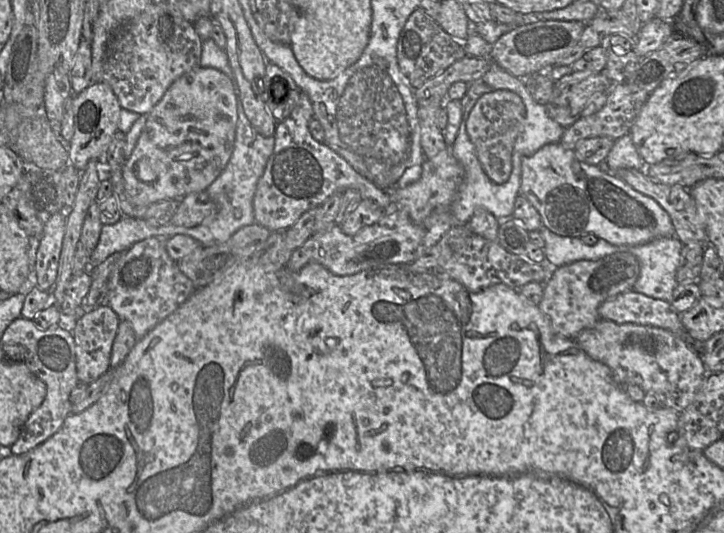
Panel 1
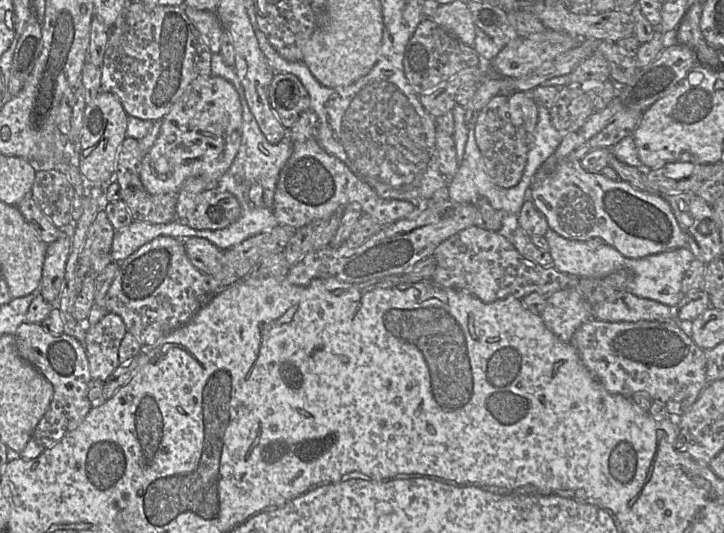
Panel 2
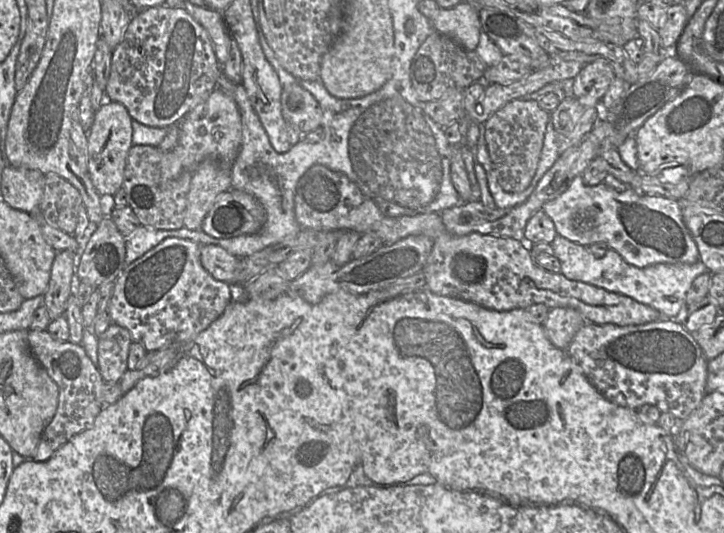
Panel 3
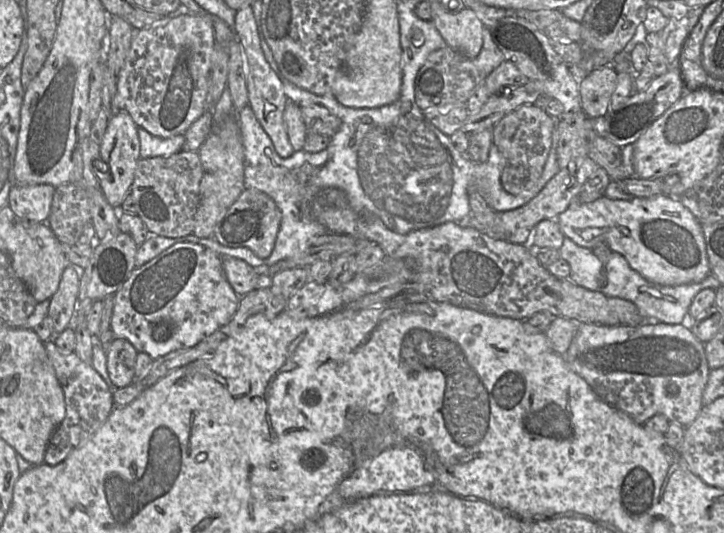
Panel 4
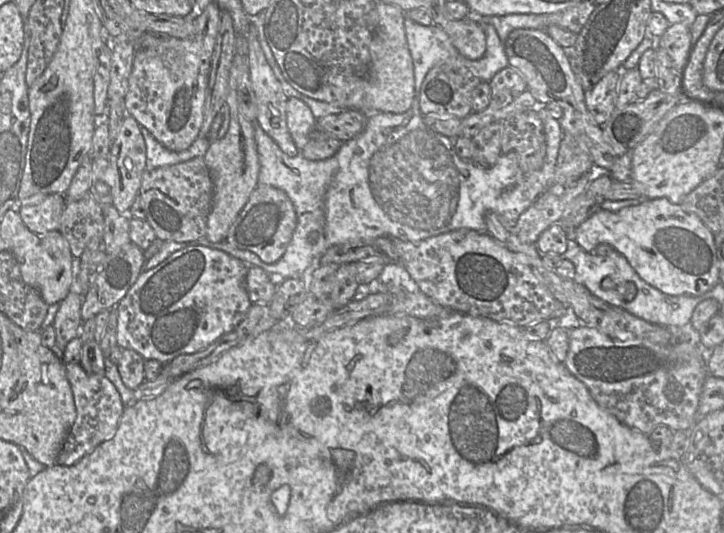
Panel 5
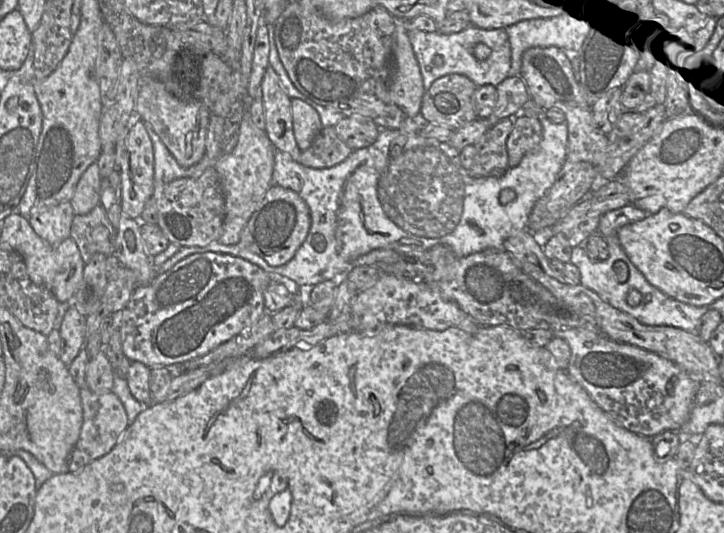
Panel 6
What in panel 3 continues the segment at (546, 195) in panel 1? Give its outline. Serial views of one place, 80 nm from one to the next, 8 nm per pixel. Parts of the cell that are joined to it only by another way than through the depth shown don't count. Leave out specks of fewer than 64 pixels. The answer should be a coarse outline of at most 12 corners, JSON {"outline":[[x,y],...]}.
{"outline":[[579,175],[542,211],[639,268],[700,260],[678,200]]}

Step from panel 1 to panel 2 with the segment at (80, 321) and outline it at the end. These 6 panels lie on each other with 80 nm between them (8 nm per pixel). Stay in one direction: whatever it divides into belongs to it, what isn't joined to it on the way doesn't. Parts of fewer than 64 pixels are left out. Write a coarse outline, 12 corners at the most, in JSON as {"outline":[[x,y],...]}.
{"outline":[[109,311],[86,326],[84,349],[93,381],[120,365],[127,328]]}

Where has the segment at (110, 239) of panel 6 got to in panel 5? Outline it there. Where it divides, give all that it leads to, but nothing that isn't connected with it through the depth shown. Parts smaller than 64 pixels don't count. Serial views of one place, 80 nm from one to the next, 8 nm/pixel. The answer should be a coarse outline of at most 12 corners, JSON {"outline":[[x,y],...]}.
{"outline":[[91,194],[70,200],[59,232],[80,259],[103,249],[102,207]]}

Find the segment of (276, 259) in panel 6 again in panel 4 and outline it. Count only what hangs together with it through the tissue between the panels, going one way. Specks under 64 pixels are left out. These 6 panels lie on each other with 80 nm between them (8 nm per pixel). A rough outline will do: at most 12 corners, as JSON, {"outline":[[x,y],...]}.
{"outline":[[245,189],[212,237],[268,258],[280,210],[267,194]]}

